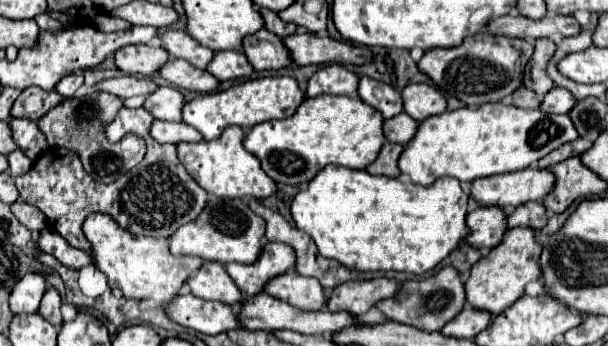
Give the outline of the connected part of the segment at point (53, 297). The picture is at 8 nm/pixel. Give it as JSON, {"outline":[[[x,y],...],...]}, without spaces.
{"outline":[[[49,287],[45,291],[45,295],[43,295],[43,299],[41,299],[41,305],[39,305],[39,311],[37,313],[41,317],[45,317],[53,327],[59,329],[61,323],[63,323],[63,317],[61,317],[59,307],[61,307],[61,297],[59,297],[59,293],[57,293],[55,287]]]}

